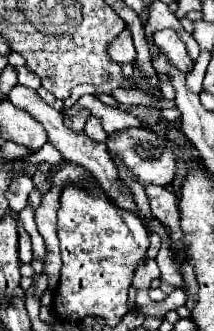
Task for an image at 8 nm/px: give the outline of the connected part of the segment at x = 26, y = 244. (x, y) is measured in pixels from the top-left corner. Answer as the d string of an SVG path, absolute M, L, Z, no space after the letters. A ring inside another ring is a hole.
M19 225L17 229L19 229L19 259L23 263L31 263L31 237L23 229L23 225Z

